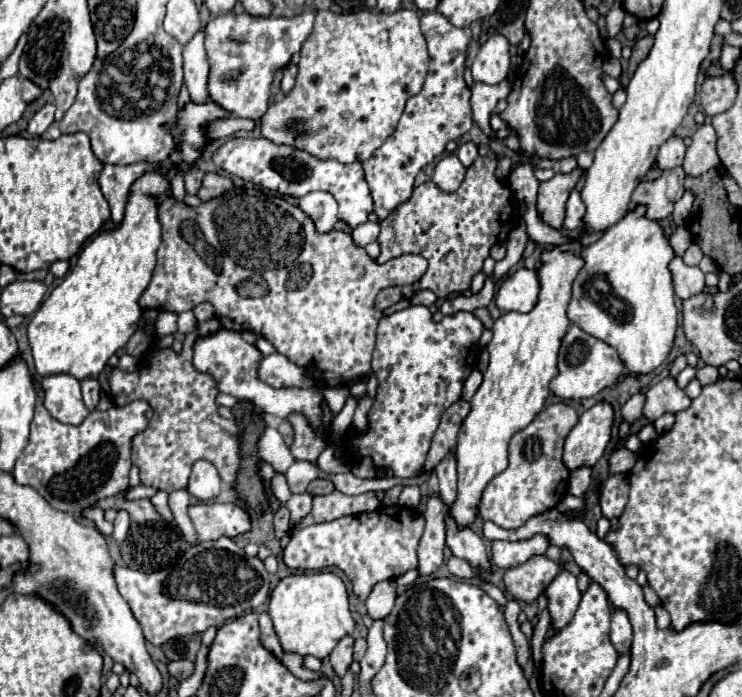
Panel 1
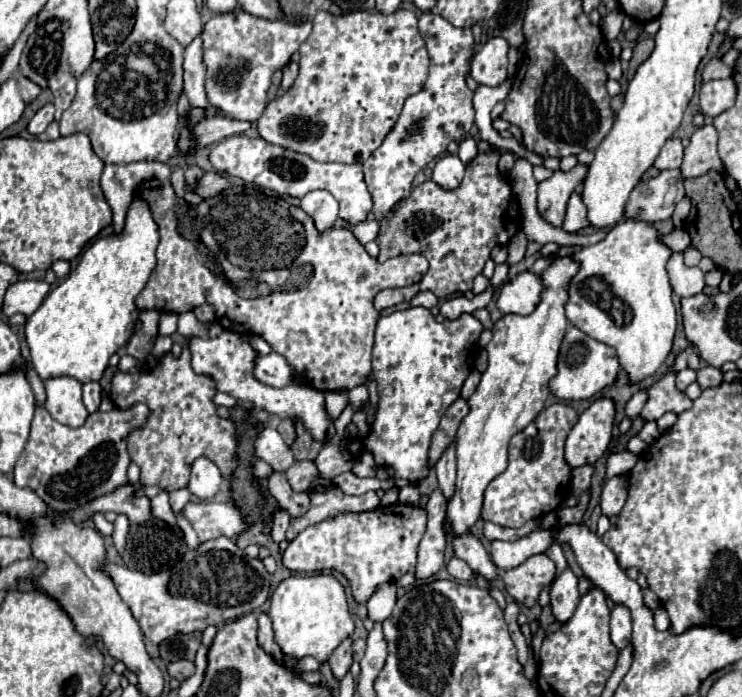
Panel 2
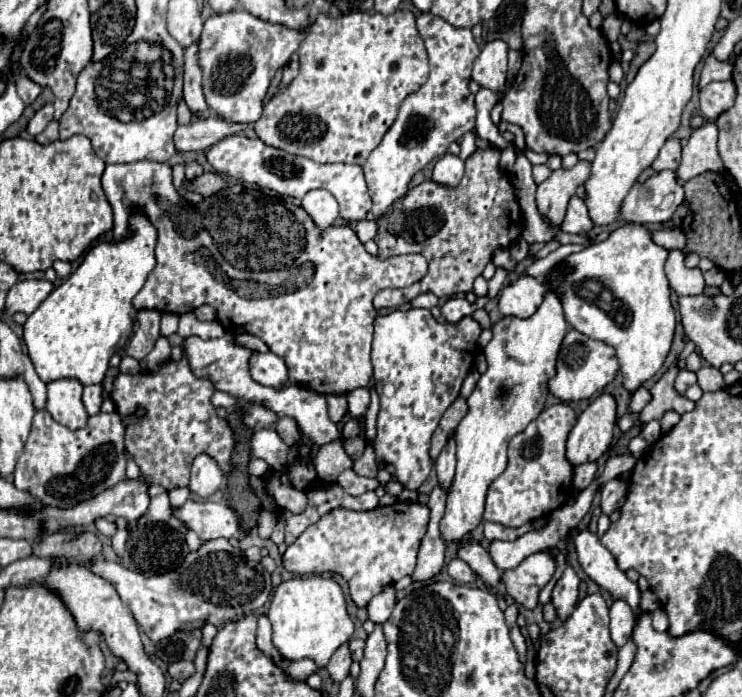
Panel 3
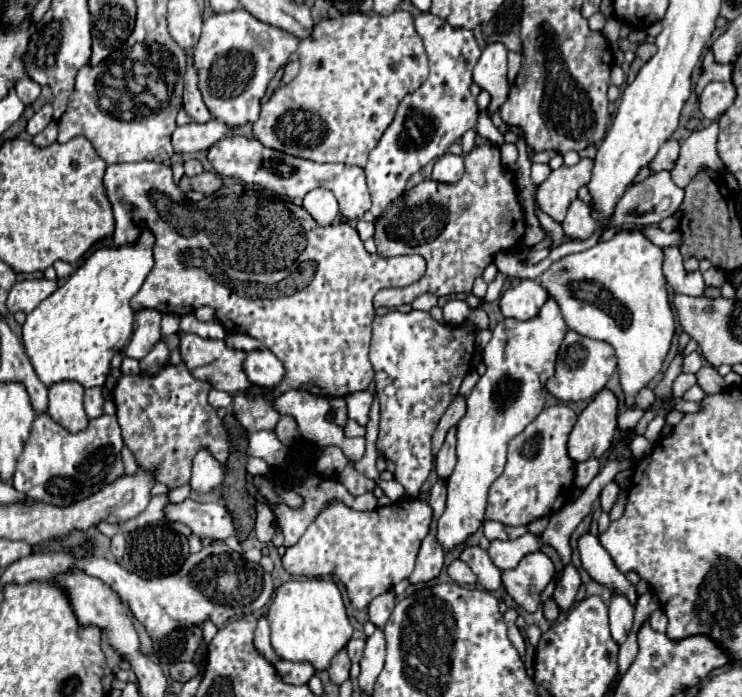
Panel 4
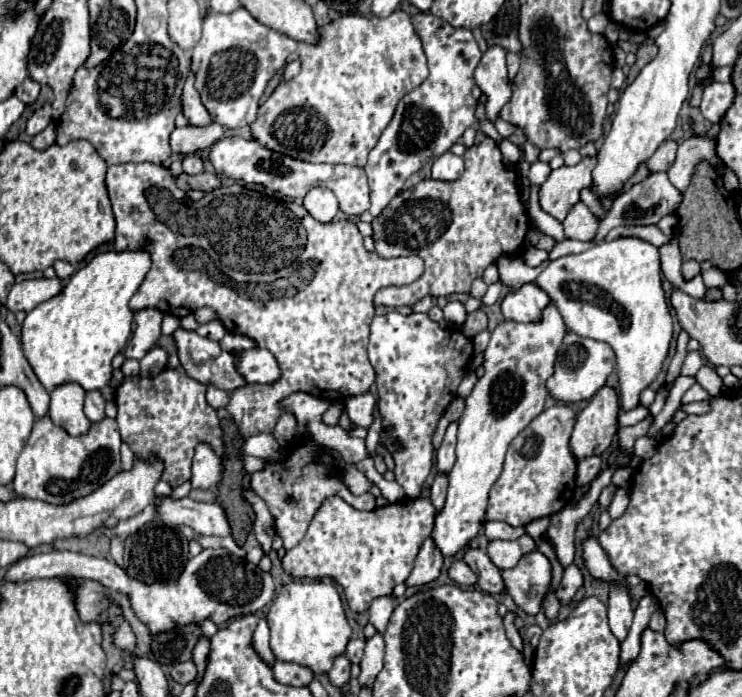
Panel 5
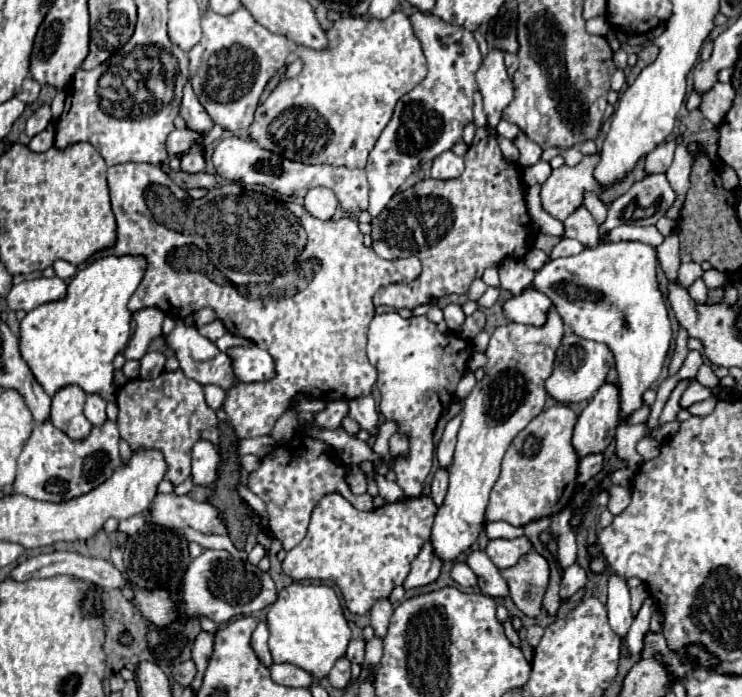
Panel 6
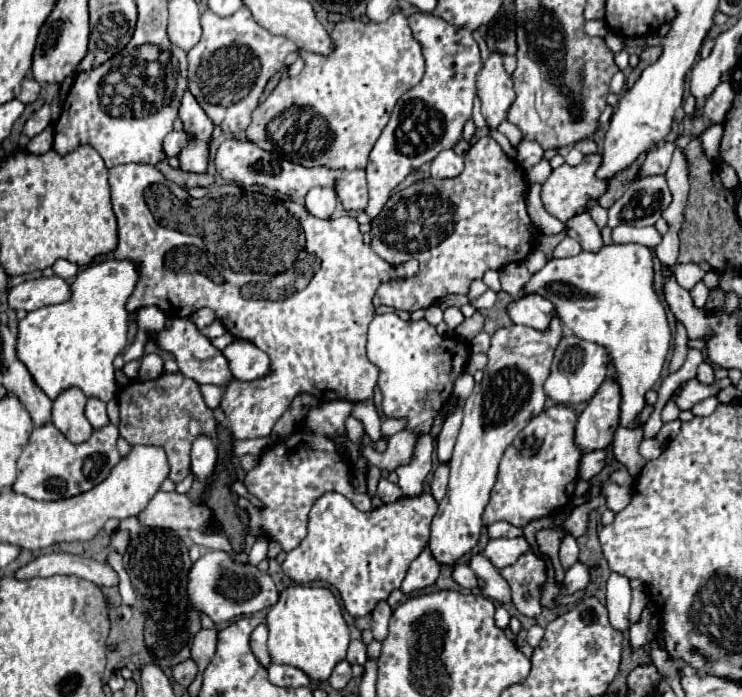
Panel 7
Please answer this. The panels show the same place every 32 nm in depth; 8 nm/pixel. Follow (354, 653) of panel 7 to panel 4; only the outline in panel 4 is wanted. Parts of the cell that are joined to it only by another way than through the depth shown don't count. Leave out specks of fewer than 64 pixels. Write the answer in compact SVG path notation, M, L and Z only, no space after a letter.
M350 640L348 642L348 656L350 656L350 660L352 662L360 662L360 658L362 658L362 650L364 650L364 640Z

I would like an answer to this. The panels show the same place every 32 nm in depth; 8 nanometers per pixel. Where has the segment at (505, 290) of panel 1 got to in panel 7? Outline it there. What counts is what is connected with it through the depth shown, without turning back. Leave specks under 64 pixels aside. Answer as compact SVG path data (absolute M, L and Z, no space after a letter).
M526 294L508 304L508 316L514 324L532 326L536 330L544 330L554 314L554 306L548 298L540 294Z

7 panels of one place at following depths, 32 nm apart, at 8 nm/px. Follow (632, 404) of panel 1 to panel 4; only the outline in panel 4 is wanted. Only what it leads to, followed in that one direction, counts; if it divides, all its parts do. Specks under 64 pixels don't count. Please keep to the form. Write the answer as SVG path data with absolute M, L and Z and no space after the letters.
M642 388L642 390L636 394L636 404L634 404L634 408L644 410L644 408L648 408L652 402L654 402L654 392L652 392L650 388Z

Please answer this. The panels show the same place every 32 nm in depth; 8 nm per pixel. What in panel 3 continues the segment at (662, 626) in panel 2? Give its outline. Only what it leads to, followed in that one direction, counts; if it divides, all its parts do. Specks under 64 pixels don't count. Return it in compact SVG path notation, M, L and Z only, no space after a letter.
M658 608L658 610L654 610L652 612L652 626L658 630L658 632L666 632L668 630L668 614L662 610L662 608Z

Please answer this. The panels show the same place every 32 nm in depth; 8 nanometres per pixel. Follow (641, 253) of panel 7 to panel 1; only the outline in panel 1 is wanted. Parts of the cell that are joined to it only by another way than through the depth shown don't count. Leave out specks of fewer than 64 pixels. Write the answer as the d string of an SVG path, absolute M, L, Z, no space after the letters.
M640 204L582 252L586 264L574 280L568 318L584 332L614 346L624 366L636 376L660 366L674 344L678 308L668 268L674 256L668 234L658 220L644 216Z

